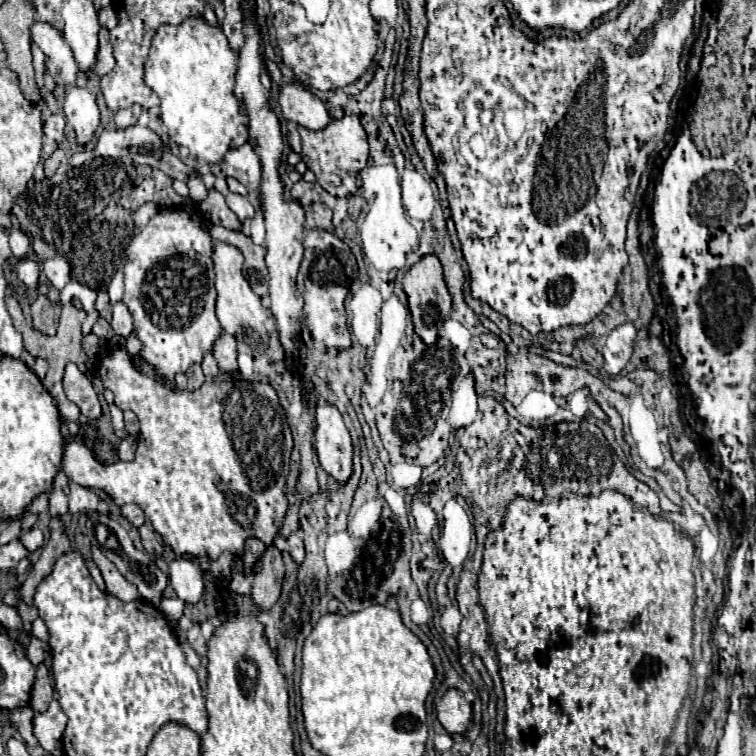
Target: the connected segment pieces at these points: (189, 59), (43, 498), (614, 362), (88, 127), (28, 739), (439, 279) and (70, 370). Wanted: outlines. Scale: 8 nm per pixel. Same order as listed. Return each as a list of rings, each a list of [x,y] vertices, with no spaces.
[[[186,18],[178,26],[164,24],[152,38],[150,56],[146,60],[146,86],[150,86],[162,100],[160,118],[168,130],[170,140],[174,140],[178,146],[186,146],[190,156],[196,160],[218,164],[228,150],[248,142],[248,116],[240,110],[240,100],[232,94],[236,62],[238,54],[230,50],[224,32],[220,28],[208,26],[204,18]]]
[[[50,492],[36,496],[36,498],[30,502],[30,506],[28,506],[28,512],[36,512],[36,514],[40,514],[40,512],[48,510],[48,496],[50,496]]]
[[[632,322],[616,326],[604,344],[604,370],[608,374],[618,374],[630,360],[636,340],[636,328]]]
[[[72,86],[66,92],[64,114],[76,132],[78,146],[92,144],[98,124],[100,124],[100,112],[96,106],[96,98],[86,88]]]
[[[30,706],[20,708],[20,710],[4,710],[4,714],[8,714],[12,718],[12,722],[18,724],[18,732],[20,732],[20,736],[24,738],[24,742],[28,746],[38,746],[38,740],[36,740],[34,732],[32,732],[32,716],[34,716],[34,712],[32,712]]]
[[[436,254],[422,256],[420,262],[414,264],[406,272],[402,284],[404,284],[404,292],[408,296],[408,304],[410,304],[410,312],[412,312],[412,320],[414,320],[416,334],[420,334],[422,342],[430,346],[438,338],[438,328],[442,326],[442,320],[446,320],[450,316],[450,310],[452,310],[452,296],[450,296],[448,286],[444,282],[442,264],[436,258]]]
[[[72,362],[66,364],[66,372],[64,372],[64,392],[66,392],[68,400],[72,400],[74,404],[78,404],[80,412],[86,418],[96,420],[96,418],[102,416],[100,400],[98,400],[98,394],[94,392],[94,388],[92,388],[92,382]]]

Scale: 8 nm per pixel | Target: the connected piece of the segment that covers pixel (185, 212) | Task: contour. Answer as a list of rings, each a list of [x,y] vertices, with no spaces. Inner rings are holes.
[[[192,204],[160,210],[126,248],[122,302],[134,318],[132,332],[144,346],[140,356],[170,382],[178,372],[186,374],[192,364],[200,364],[222,334],[214,308],[212,250],[214,240],[204,230],[200,210]]]

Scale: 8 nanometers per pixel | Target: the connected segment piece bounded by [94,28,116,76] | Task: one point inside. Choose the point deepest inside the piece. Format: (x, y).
(106, 61)

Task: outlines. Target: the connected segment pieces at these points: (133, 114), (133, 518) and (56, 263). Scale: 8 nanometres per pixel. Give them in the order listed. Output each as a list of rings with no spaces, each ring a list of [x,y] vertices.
[[[136,106],[132,108],[122,108],[116,112],[114,116],[114,122],[116,122],[116,128],[124,130],[128,126],[134,126],[138,122],[138,116],[140,116],[140,110],[136,110]]]
[[[124,504],[124,506],[122,506],[122,516],[128,518],[136,528],[140,528],[140,526],[144,524],[144,520],[146,520],[142,508],[136,506],[136,504]]]
[[[56,256],[42,264],[42,274],[56,290],[62,290],[70,282],[70,264],[64,258]]]

